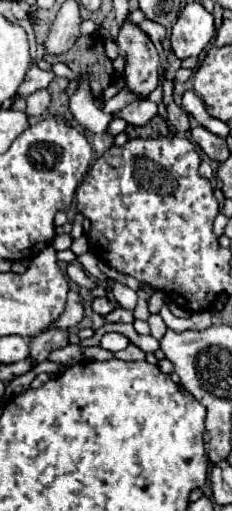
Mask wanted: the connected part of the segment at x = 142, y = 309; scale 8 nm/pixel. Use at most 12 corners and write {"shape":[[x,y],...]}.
{"shape":[[144,289],[138,291],[138,305],[134,309],[134,319],[148,319],[148,299]]}

